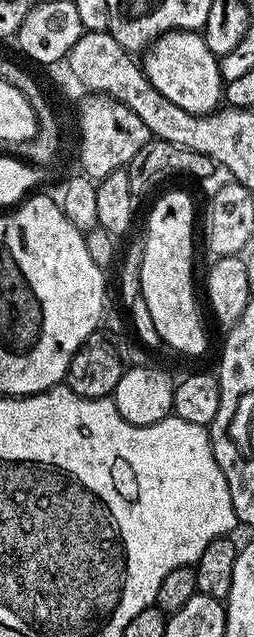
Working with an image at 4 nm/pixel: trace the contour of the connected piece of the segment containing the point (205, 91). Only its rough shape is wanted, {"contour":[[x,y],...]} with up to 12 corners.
{"contour":[[199,31],[143,53],[154,90],[199,116],[221,107],[220,62]]}

